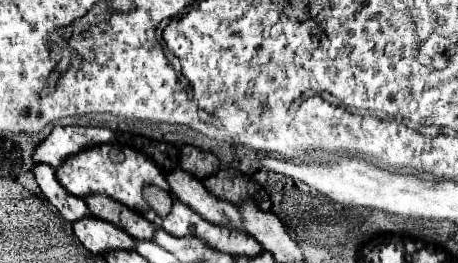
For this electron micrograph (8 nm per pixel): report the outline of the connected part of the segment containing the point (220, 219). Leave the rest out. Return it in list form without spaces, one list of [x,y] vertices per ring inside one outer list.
[[[174,169],[166,173],[166,181],[170,185],[170,191],[178,197],[178,201],[194,209],[206,221],[222,227],[242,227],[238,207],[210,195],[210,191],[206,191],[202,181],[194,175],[188,175],[182,169]]]

